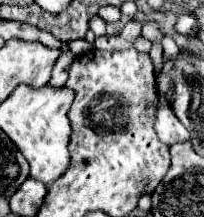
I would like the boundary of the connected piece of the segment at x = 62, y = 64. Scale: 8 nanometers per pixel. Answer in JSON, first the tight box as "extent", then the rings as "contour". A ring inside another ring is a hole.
{"extent":[48,51,76,87],"contour":[[[66,51],[66,53],[62,53],[62,57],[56,61],[56,65],[54,65],[54,71],[52,71],[52,81],[48,83],[48,85],[56,85],[56,87],[62,87],[64,83],[66,83],[66,79],[68,79],[68,69],[70,69],[70,65],[72,65],[72,61],[74,61],[76,57],[74,57],[74,53],[72,51]]]}

